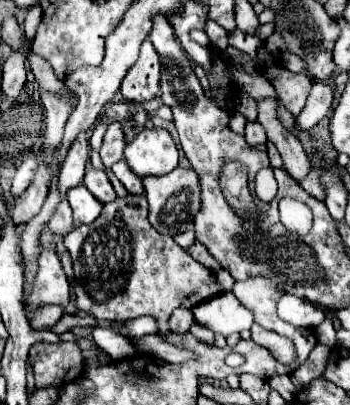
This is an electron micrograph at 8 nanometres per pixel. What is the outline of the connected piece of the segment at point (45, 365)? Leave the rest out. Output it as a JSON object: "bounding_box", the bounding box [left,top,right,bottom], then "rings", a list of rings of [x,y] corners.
{"bounding_box":[30,342,84,388],"rings":[[[36,342],[30,352],[36,388],[48,388],[52,384],[62,386],[78,380],[84,374],[84,358],[74,342]]]}

